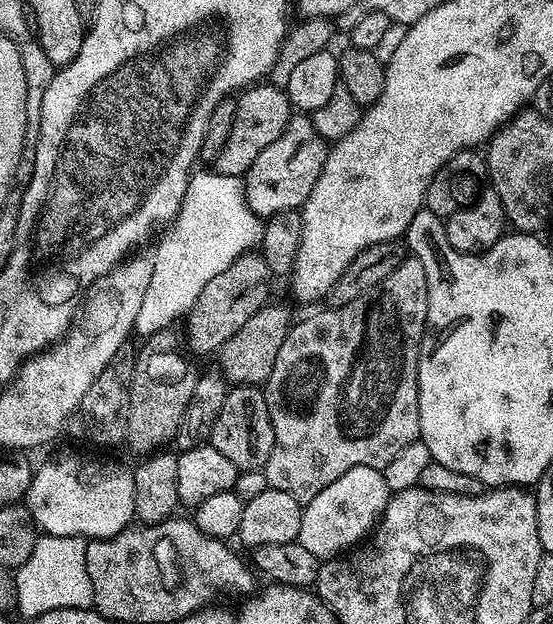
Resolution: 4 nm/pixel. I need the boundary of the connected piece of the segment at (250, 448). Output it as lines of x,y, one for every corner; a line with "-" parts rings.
236,385
229,390
226,401
222,401
222,413
218,413
218,421
214,421
210,445
229,461
234,461
237,472
264,468
274,449
274,425
270,421
266,397
259,386

